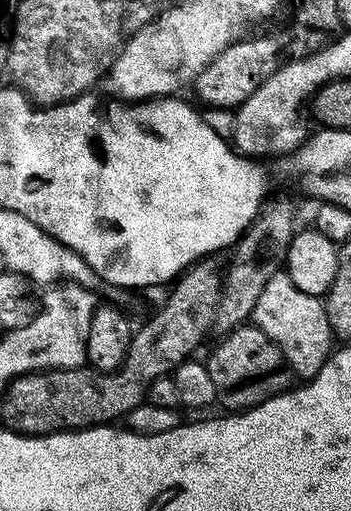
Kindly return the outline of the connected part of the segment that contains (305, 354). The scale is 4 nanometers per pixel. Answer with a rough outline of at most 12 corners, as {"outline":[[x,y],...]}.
{"outline":[[286,272],[257,300],[253,322],[300,379],[333,353],[324,299]]}

